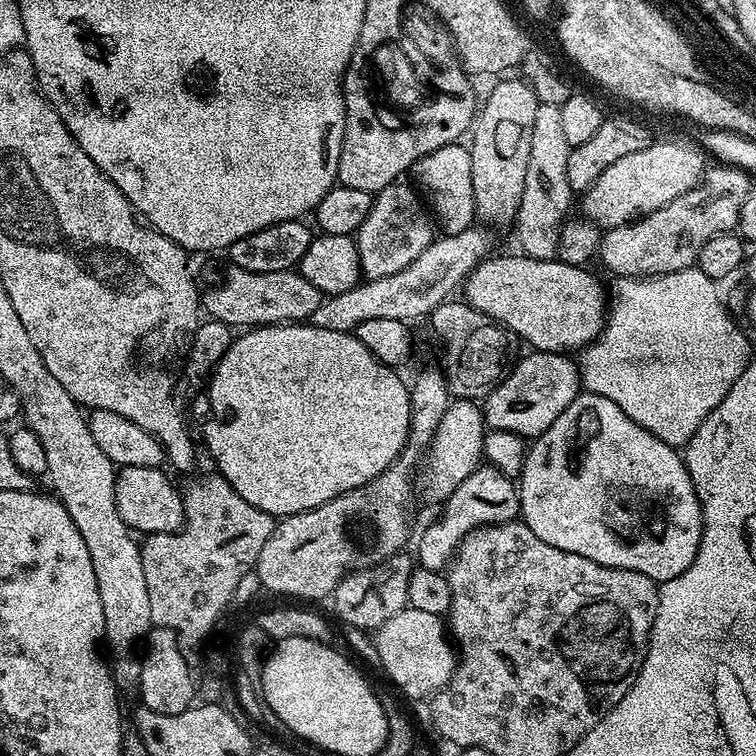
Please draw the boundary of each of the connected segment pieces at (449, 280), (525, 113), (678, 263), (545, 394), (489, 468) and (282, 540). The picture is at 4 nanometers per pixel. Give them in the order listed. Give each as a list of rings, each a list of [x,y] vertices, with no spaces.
[[[479,227],[467,228],[453,236],[441,235],[439,238],[433,239],[432,244],[426,246],[426,250],[422,250],[422,254],[418,254],[418,258],[414,258],[414,262],[410,262],[410,266],[406,266],[404,270],[398,270],[396,274],[390,274],[386,278],[364,280],[355,284],[350,290],[346,290],[346,294],[327,297],[318,306],[318,310],[314,310],[310,323],[322,330],[355,333],[359,324],[370,322],[370,318],[394,318],[395,320],[413,322],[412,320],[420,320],[423,316],[424,319],[431,317],[432,311],[439,304],[445,303],[451,297],[448,295],[455,288],[457,291],[463,285],[465,278],[475,270],[476,265],[489,255],[488,236],[483,232],[485,229]]]
[[[523,78],[504,80],[501,84],[494,85],[484,104],[482,100],[479,105],[478,115],[470,129],[470,179],[474,181],[475,219],[485,225],[492,224],[495,220],[508,225],[515,221],[526,186],[530,138],[537,107],[535,90]]]
[[[713,166],[707,169],[706,175],[703,177],[701,183],[697,184],[695,188],[691,188],[686,194],[682,194],[678,198],[674,198],[674,202],[670,202],[666,206],[662,206],[658,210],[654,210],[649,216],[642,216],[638,220],[632,221],[630,224],[619,224],[617,228],[607,229],[600,237],[598,260],[601,260],[610,271],[613,272],[613,277],[623,278],[626,276],[635,276],[637,278],[643,278],[646,276],[665,276],[671,272],[681,272],[687,268],[695,265],[698,254],[702,250],[702,246],[706,246],[706,242],[710,242],[710,238],[714,238],[718,234],[723,232],[733,231],[739,225],[740,211],[742,210],[742,202],[746,202],[746,194],[750,187],[750,176],[747,172],[744,172],[740,168],[729,166]]]
[[[535,350],[529,351],[527,354],[529,356],[521,355],[511,365],[504,381],[490,395],[484,397],[482,411],[484,423],[489,429],[510,430],[525,438],[535,438],[541,436],[550,427],[554,418],[558,418],[558,414],[562,414],[562,410],[566,410],[566,406],[570,406],[570,402],[574,402],[574,398],[582,391],[582,385],[577,361],[571,355]]]
[[[484,462],[479,468],[473,470],[470,478],[466,478],[466,482],[462,482],[462,486],[458,486],[458,490],[454,490],[454,494],[450,494],[447,500],[443,501],[442,508],[444,508],[444,513],[441,514],[440,520],[434,521],[421,534],[420,545],[416,548],[417,554],[420,555],[419,567],[438,573],[443,573],[449,567],[450,553],[475,528],[484,528],[488,524],[505,524],[520,516],[520,490],[513,477],[502,474],[502,470],[498,470],[493,464]]]
[[[436,367],[418,373],[416,381],[411,381],[408,397],[412,424],[408,427],[408,442],[400,451],[400,456],[385,472],[378,474],[378,478],[358,486],[354,491],[342,494],[317,508],[311,508],[309,512],[283,517],[270,534],[270,538],[266,538],[266,546],[262,546],[256,559],[254,570],[260,579],[261,589],[269,588],[280,596],[297,596],[300,599],[297,601],[300,602],[320,600],[323,596],[331,597],[339,586],[340,579],[348,573],[382,564],[401,551],[400,547],[408,540],[408,503],[412,500],[413,473],[417,471],[422,453],[430,446],[438,430],[438,422],[442,422],[442,414],[446,412],[450,403],[448,380],[444,377],[443,371]]]

